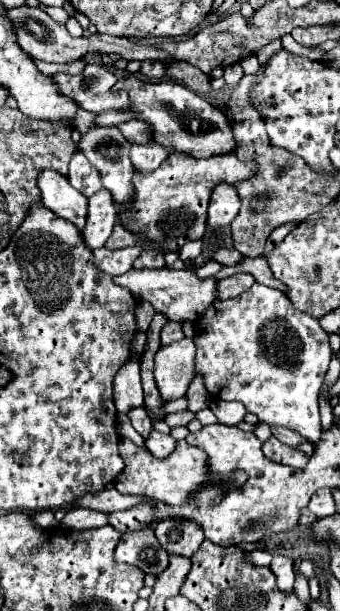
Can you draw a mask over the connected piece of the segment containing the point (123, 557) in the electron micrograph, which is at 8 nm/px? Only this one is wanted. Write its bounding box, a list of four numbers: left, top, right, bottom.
[114,527,168,575]

